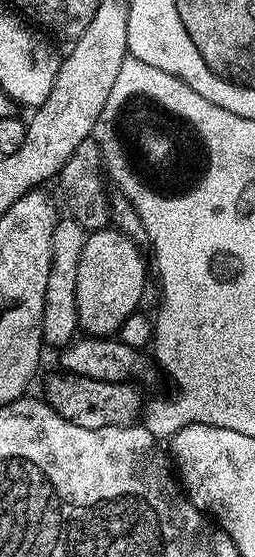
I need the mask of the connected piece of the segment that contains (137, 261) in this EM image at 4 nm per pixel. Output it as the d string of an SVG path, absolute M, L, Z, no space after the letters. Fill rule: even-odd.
M107 226L101 228L99 232L92 232L87 235L86 245L84 246L84 250L80 254L80 266L76 266L76 310L78 311L78 326L79 329L86 336L104 336L107 338L113 337L115 333L118 331L118 327L125 322L128 316L131 316L133 312L139 311L140 305L138 304L142 300L142 295L146 292L146 264L148 268L148 260L142 257L142 252L137 248L135 237L126 235L125 232L113 227Z

